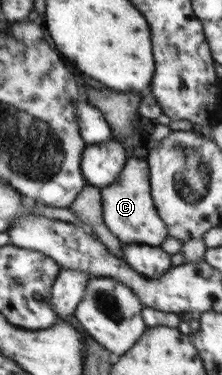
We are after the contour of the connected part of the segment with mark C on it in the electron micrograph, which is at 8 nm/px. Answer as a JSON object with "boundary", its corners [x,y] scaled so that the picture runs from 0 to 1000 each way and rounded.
{"boundary":[[[581,419],[532,477],[450,504],[459,517],[464,592],[554,656],[626,651],[725,659],[761,629],[743,592],[725,587],[680,517],[676,453],[662,427]]]}

